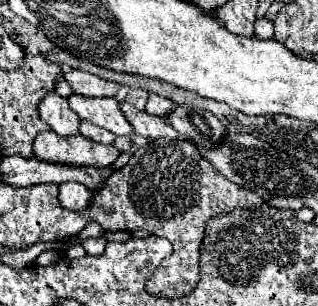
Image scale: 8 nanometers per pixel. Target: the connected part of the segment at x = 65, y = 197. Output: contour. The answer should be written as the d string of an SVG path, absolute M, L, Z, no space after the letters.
M61 183L59 185L59 201L65 209L82 211L89 207L93 191L87 189L83 183Z

